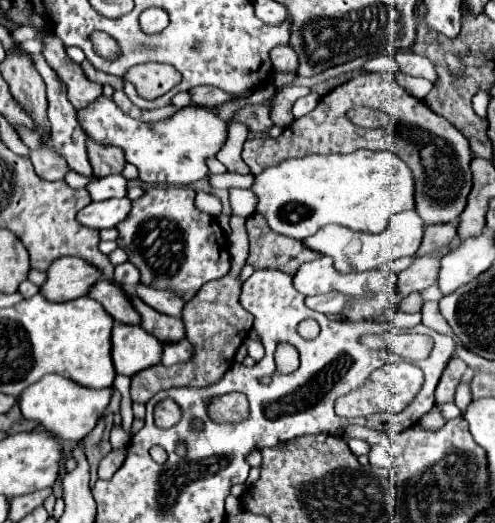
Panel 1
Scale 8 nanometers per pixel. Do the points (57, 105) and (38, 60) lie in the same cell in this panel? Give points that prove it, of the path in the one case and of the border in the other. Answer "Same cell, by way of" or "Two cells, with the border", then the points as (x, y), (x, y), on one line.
Same cell, by way of (52, 91)

